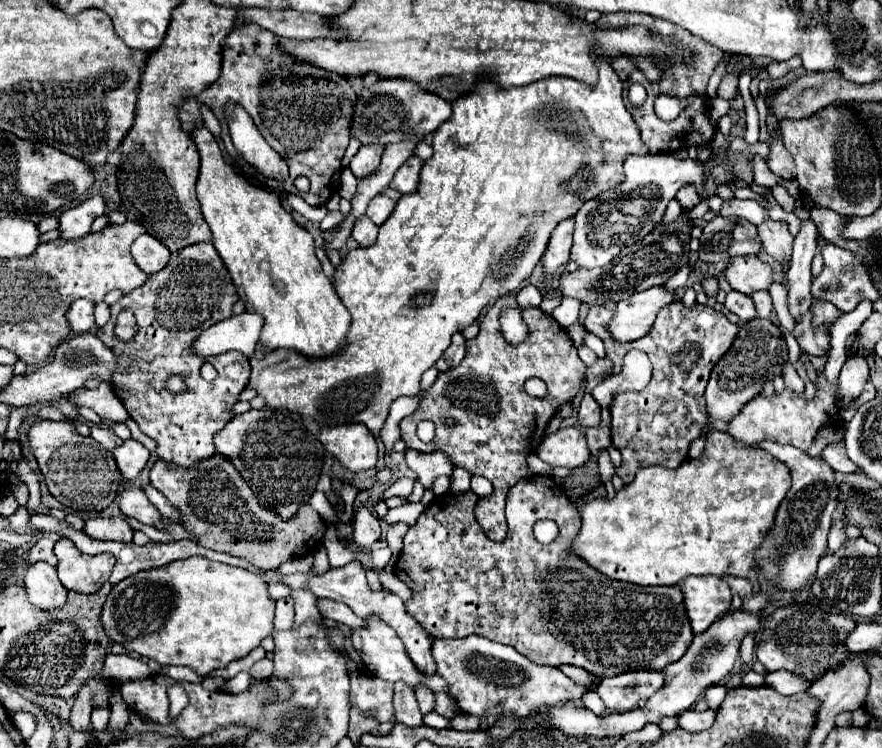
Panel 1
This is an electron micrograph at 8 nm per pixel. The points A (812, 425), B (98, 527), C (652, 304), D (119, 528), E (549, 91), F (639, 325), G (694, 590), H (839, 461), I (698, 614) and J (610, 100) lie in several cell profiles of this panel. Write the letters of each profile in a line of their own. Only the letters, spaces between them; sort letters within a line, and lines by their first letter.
A
B D
C F
E J
G I
H

